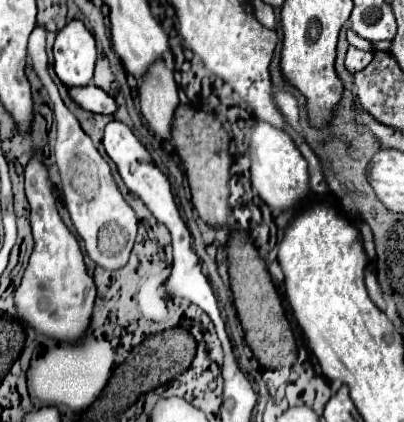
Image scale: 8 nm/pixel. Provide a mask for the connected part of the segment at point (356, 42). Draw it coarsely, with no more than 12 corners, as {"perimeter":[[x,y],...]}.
{"perimeter":[[351,29],[347,30],[350,45],[359,50],[375,53],[371,42],[359,37]]}

